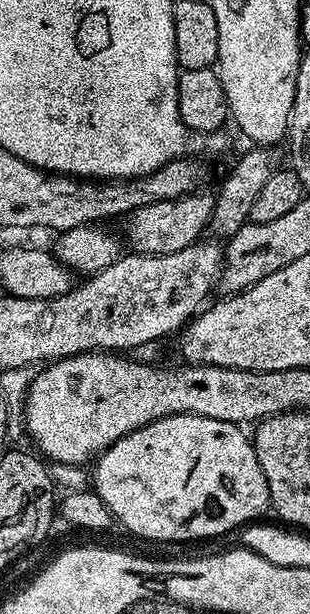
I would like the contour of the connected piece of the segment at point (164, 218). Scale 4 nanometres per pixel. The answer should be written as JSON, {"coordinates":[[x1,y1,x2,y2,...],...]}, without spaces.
{"coordinates":[[196,190,187,195,168,200,154,200,149,206,141,206,126,217,127,244,132,253,140,256,160,256,185,250,196,243,209,228,215,210,215,197,209,191]]}

